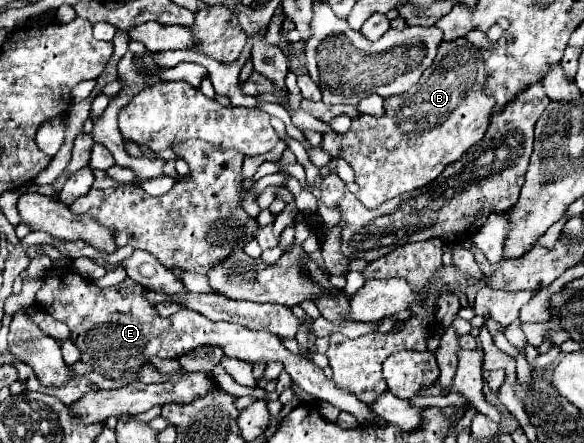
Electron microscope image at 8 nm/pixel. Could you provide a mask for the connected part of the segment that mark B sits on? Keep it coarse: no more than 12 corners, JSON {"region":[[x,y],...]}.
{"region":[[440,42],[408,92],[322,150],[374,210],[426,186],[494,116],[482,50]]}

